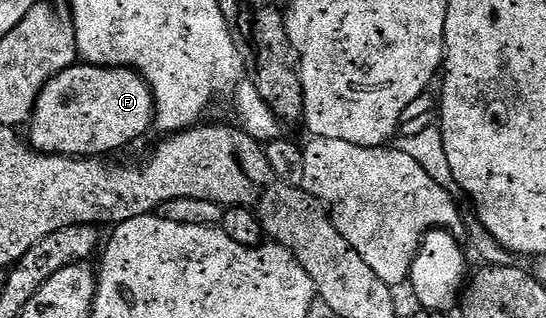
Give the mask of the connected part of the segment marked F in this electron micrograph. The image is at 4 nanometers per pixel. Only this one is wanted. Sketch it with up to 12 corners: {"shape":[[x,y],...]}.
{"shape":[[77,62],[46,82],[26,136],[104,158],[153,127],[139,72]]}

